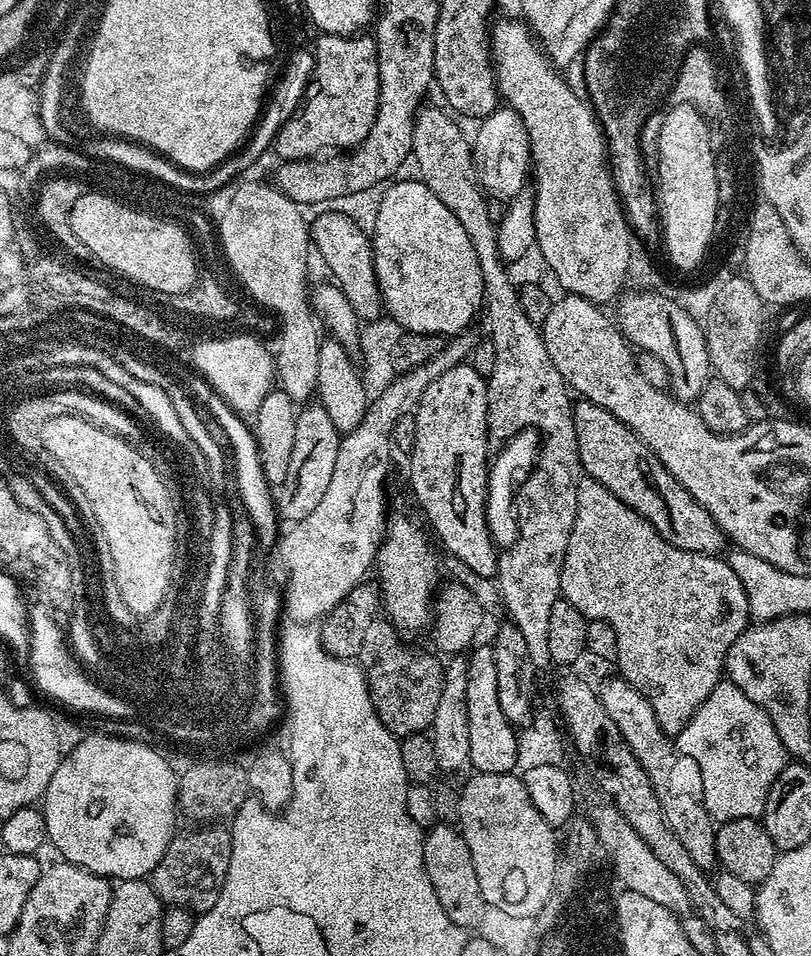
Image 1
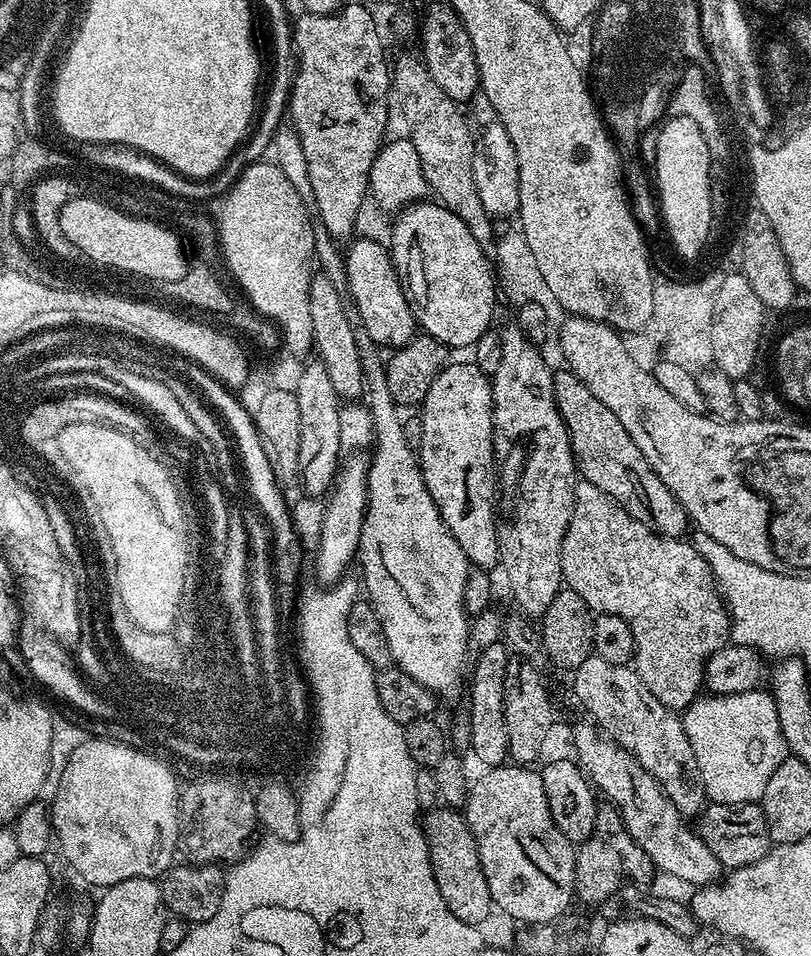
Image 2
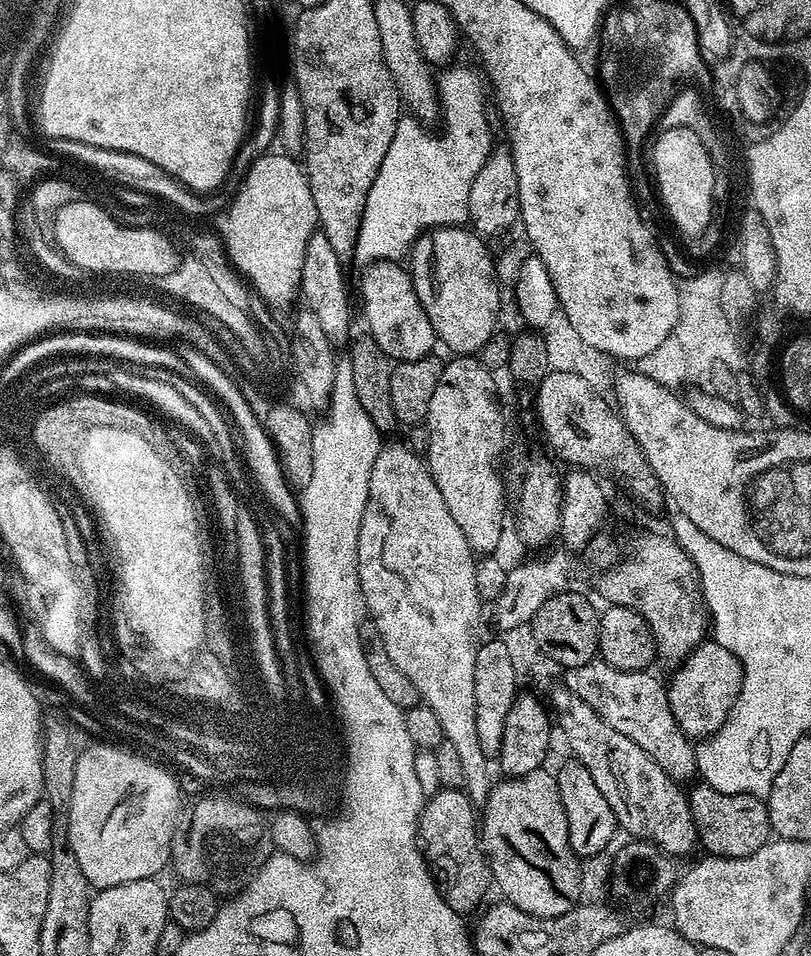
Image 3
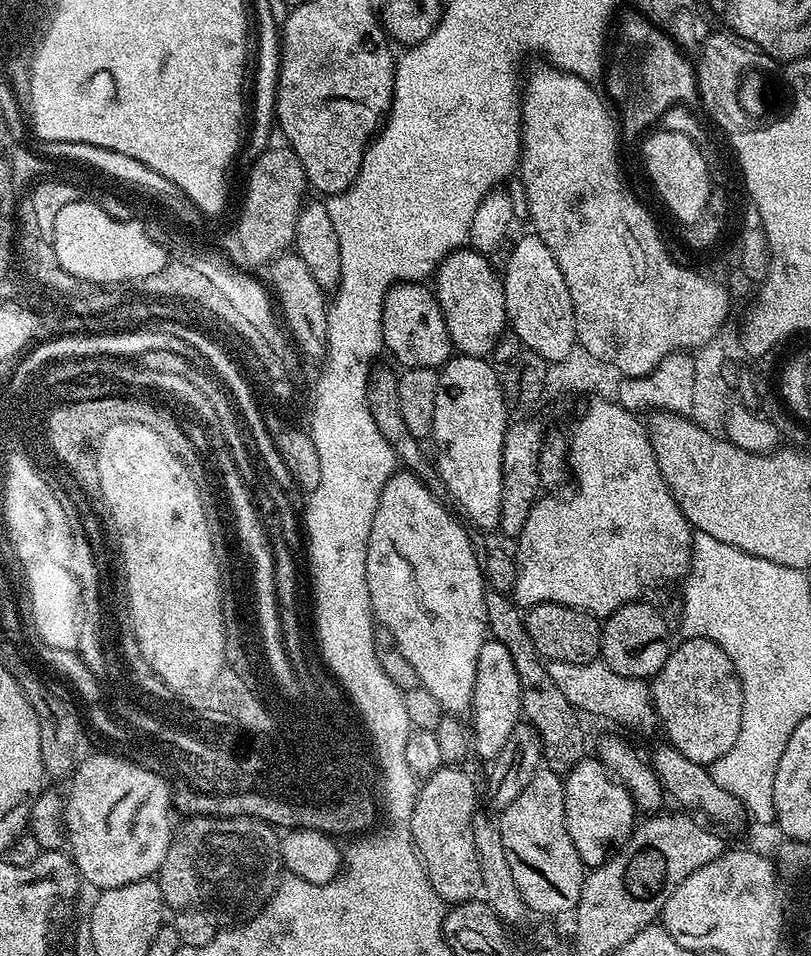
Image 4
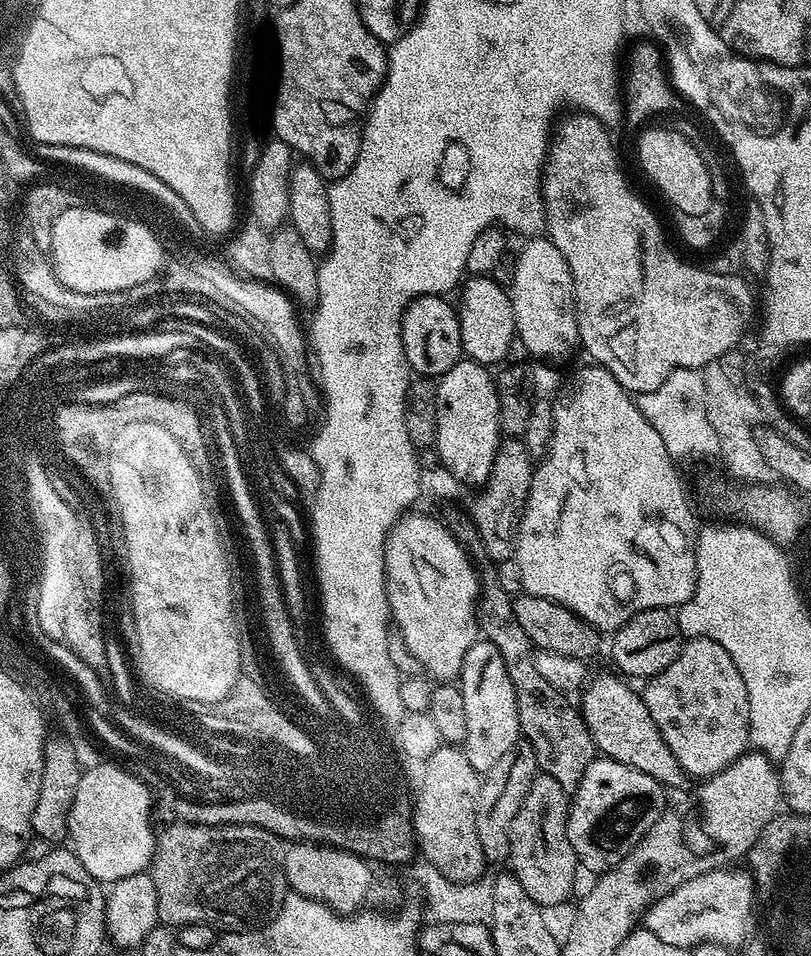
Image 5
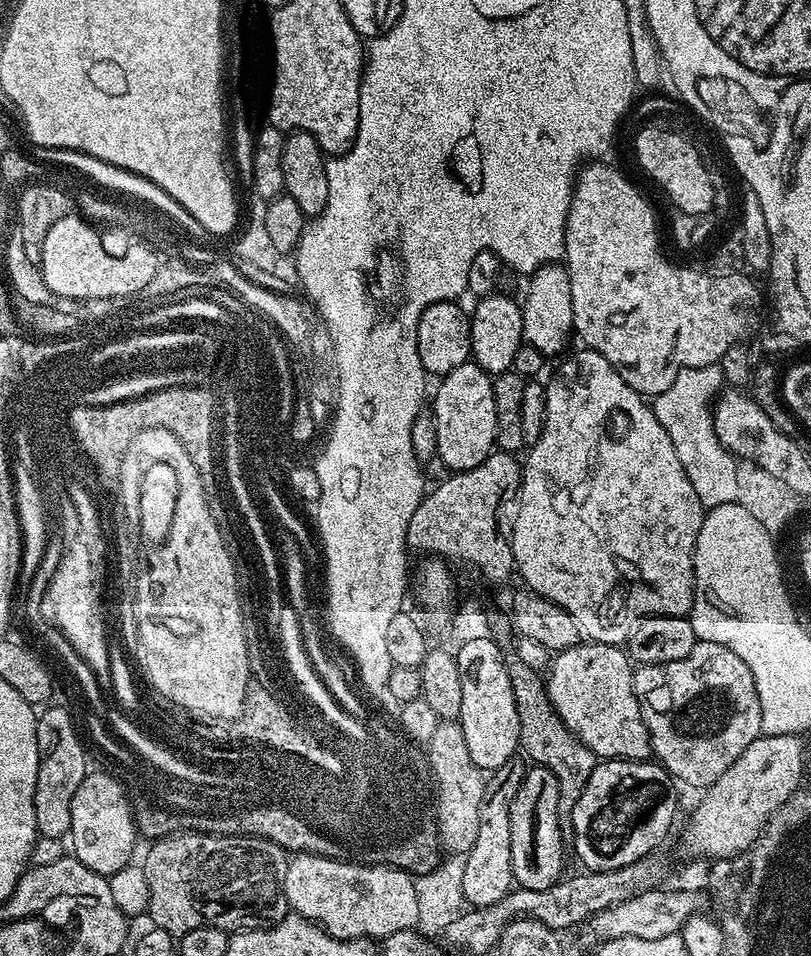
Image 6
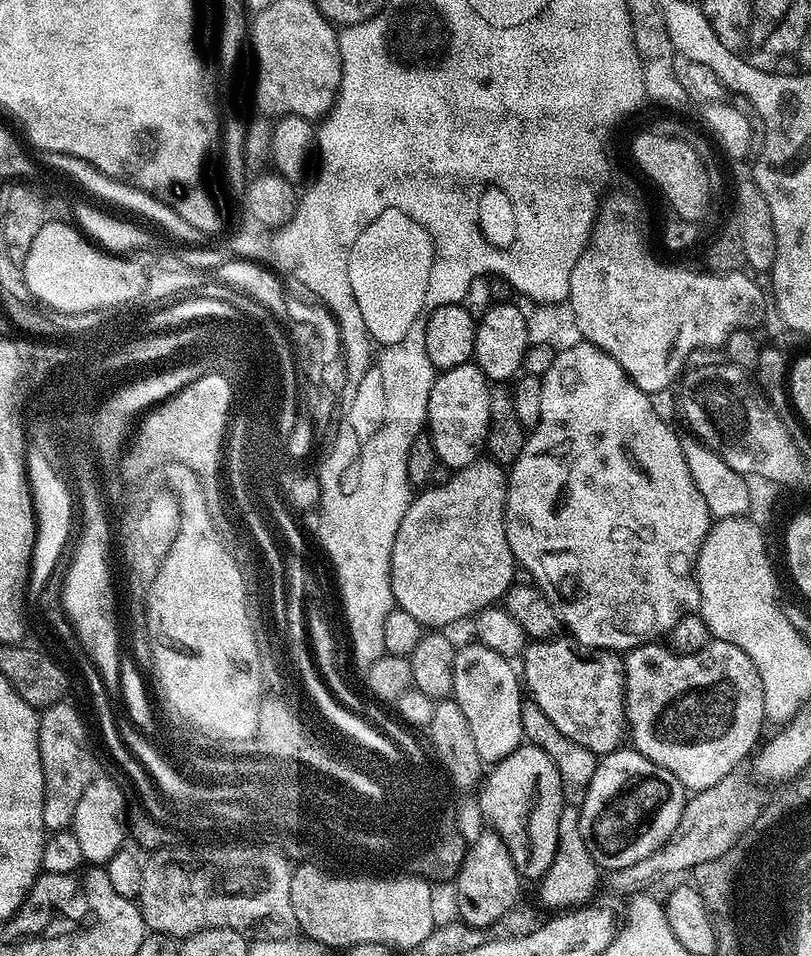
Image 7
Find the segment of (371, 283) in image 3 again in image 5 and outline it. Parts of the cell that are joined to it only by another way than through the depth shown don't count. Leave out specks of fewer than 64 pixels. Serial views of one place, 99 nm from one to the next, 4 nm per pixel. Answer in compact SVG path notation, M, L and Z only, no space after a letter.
M443 295L420 296L408 303L402 314L402 350L413 373L420 378L439 378L447 374L462 359L464 347L457 309L447 304Z

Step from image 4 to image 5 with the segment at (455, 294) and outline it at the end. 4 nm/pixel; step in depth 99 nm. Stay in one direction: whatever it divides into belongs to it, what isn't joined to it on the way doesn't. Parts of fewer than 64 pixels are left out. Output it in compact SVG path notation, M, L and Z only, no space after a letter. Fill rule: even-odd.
M491 275L472 276L463 281L458 303L460 317L460 333L462 334L463 355L485 366L499 365L507 361L510 342L516 337L514 310L511 308L509 289ZM464 288L464 289L463 289ZM499 360L501 360L499 362Z

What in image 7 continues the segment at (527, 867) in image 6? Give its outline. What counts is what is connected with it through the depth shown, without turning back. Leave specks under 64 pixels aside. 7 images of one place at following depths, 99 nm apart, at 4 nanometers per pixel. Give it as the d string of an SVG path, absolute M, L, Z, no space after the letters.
M525 742L487 773L480 802L483 819L506 842L506 850L510 850L510 858L521 877L525 881L539 881L554 862L558 822L565 806L558 766L541 748Z

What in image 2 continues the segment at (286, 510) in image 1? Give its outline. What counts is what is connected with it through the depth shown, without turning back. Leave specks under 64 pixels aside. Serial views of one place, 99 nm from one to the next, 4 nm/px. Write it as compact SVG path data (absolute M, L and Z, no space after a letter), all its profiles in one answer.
M308 362L303 365L295 394L298 398L300 433L302 434L302 439L298 442L300 484L308 491L305 493L309 497L320 498L320 495L323 497L333 485L334 475L342 458L340 447L342 401L334 394L334 386L330 383L330 374L326 374L326 366L319 362L313 362L313 364Z

